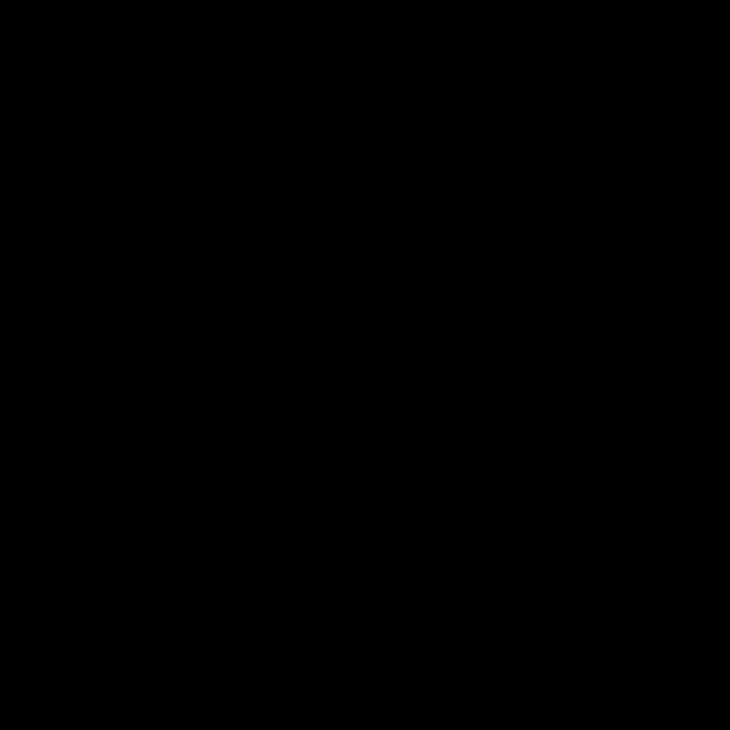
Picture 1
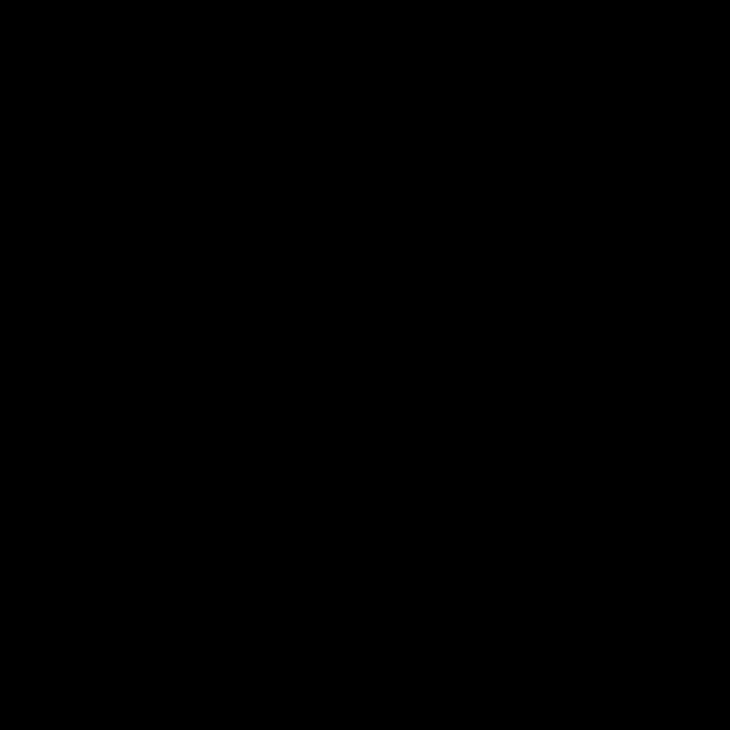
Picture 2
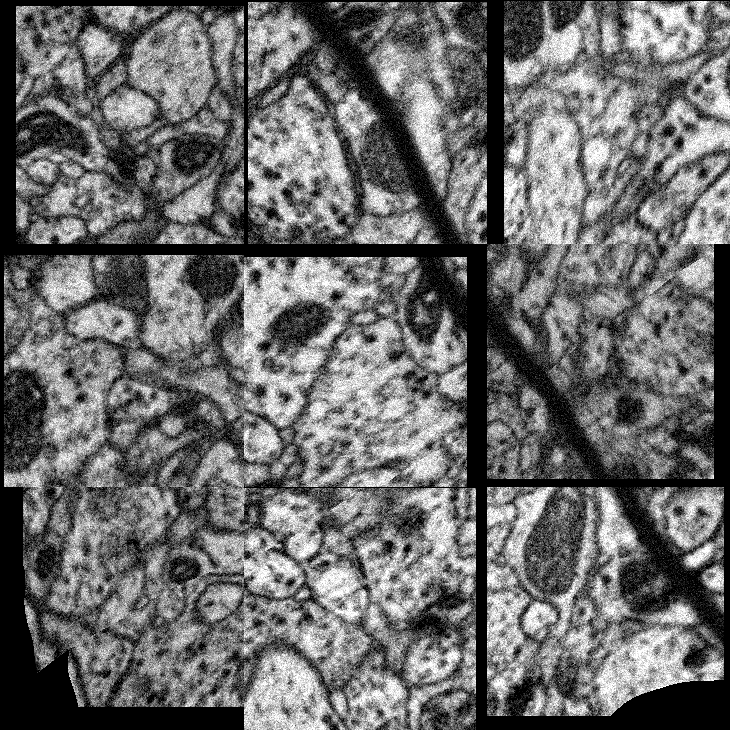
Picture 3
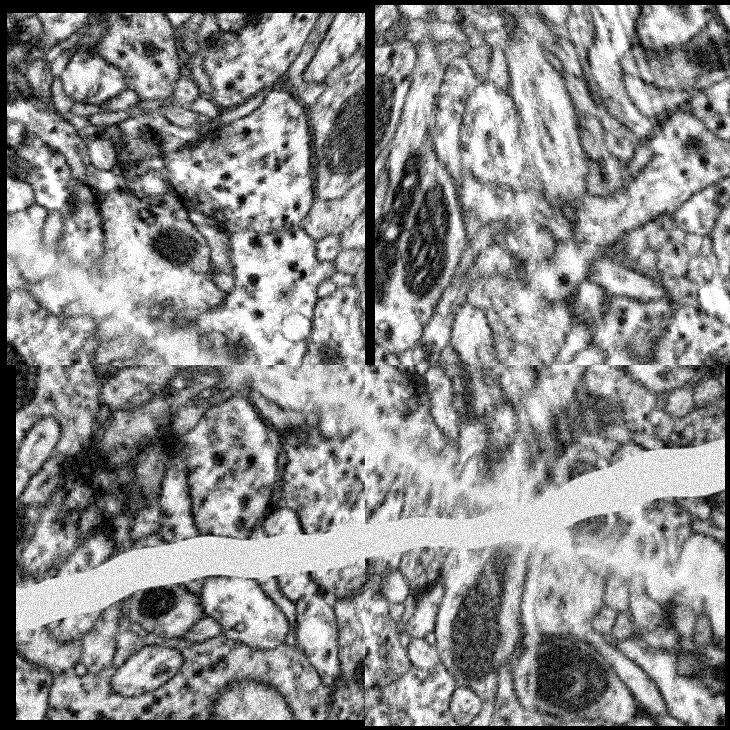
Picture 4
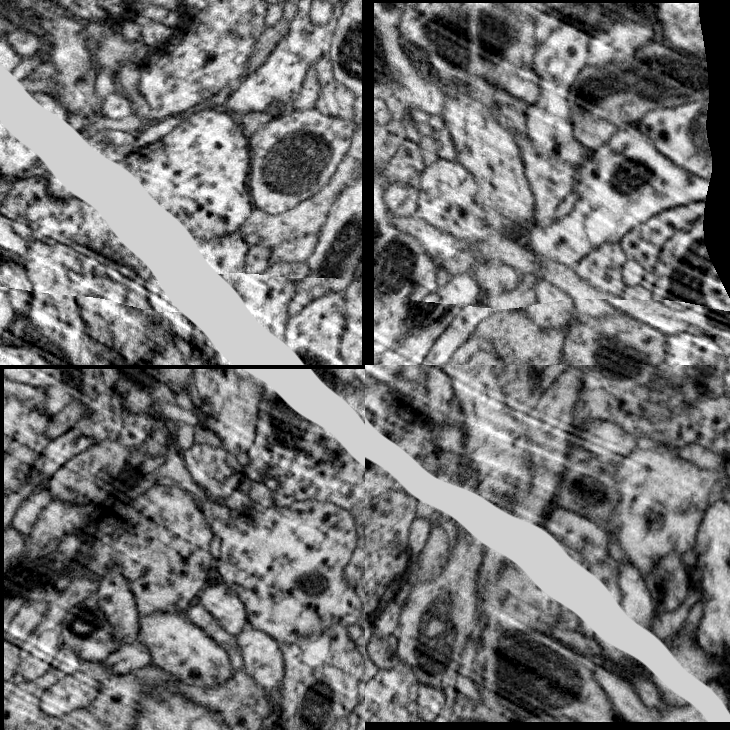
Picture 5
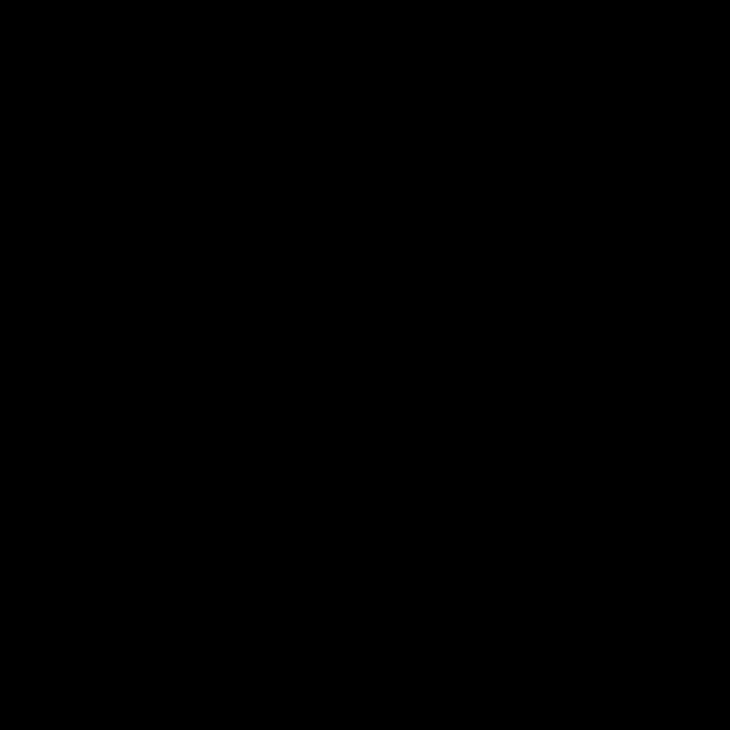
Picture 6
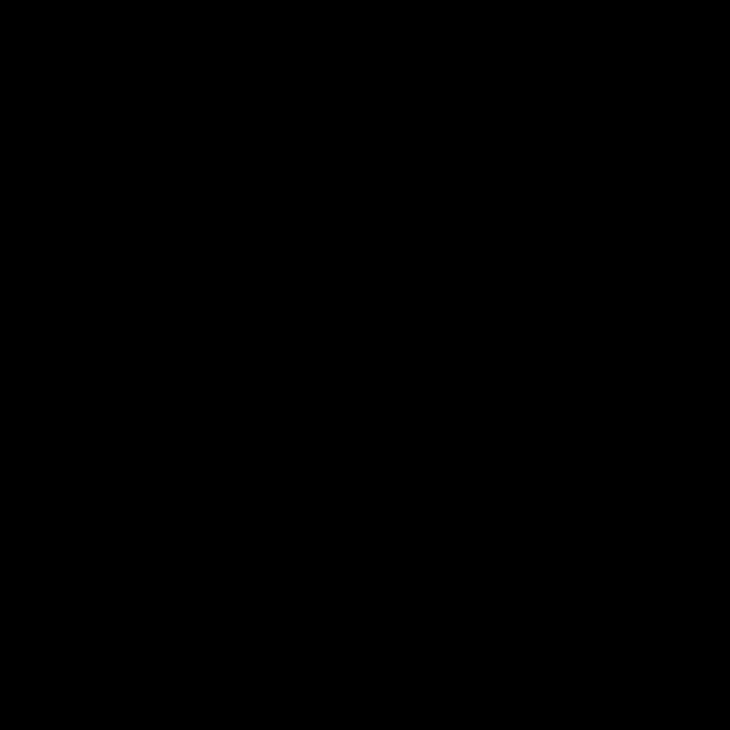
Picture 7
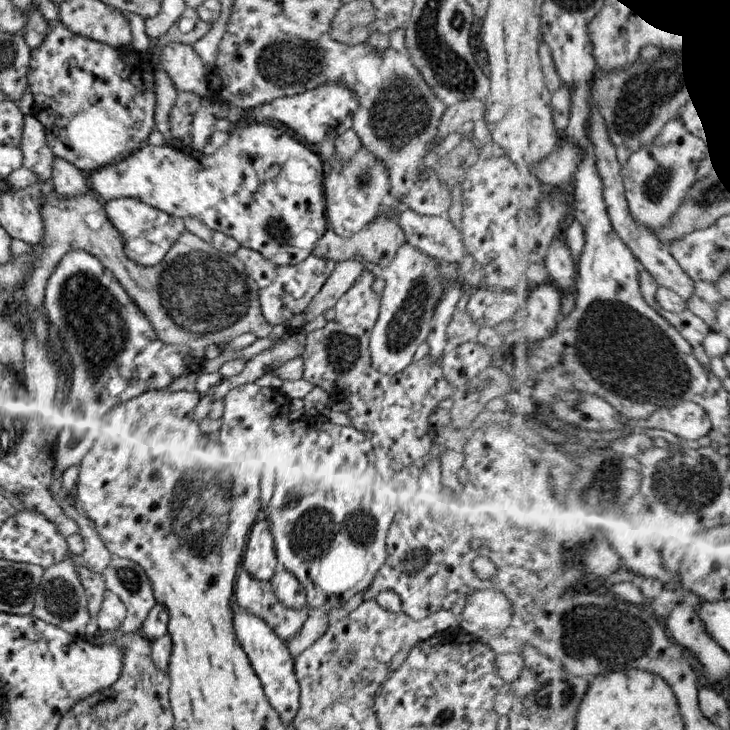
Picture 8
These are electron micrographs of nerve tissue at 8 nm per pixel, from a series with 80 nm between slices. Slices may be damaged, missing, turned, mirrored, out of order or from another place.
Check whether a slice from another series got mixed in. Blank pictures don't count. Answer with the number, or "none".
none

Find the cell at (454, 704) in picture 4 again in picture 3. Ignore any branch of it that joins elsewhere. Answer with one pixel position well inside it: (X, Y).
(538, 619)

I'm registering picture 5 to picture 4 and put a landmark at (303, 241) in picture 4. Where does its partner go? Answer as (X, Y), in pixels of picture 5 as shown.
(239, 247)

